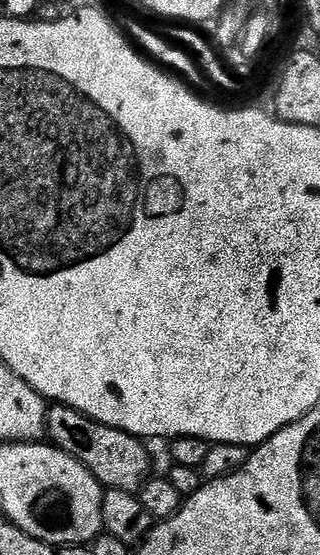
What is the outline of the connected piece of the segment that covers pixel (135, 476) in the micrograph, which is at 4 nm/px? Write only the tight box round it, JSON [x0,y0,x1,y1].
[47,404,154,494]

